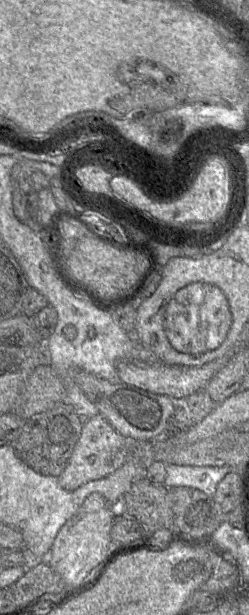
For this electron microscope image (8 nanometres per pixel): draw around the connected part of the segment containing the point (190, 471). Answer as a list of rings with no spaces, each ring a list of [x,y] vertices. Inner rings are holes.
[[[166,464],[167,488],[191,487],[213,497],[218,483],[232,469],[224,466],[191,466]]]

